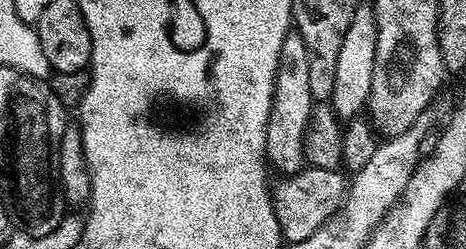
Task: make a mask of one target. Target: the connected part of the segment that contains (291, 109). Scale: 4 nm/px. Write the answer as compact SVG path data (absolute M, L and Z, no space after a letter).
M290 33L283 41L283 49L279 51L279 65L275 73L275 93L271 113L267 121L267 141L265 142L265 158L268 166L273 167L282 176L295 175L306 166L305 134L309 119L313 115L315 100L311 97L309 70L307 70L307 45L303 45L303 37Z

